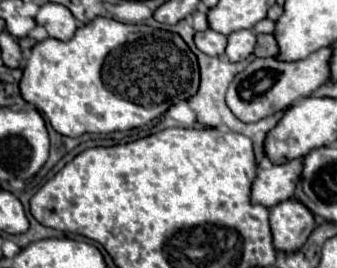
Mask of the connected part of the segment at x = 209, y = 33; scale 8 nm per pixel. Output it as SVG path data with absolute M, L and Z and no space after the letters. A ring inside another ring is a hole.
M206 30L206 32L196 32L194 42L208 56L222 56L228 40L226 40L224 34L218 34L214 30Z

